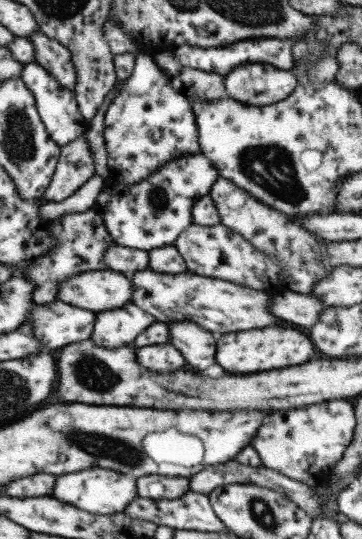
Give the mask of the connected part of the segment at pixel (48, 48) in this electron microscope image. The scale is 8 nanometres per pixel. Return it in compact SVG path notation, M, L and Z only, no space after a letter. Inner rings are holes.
M41 31L27 36L27 39L34 43L36 63L45 68L63 89L74 91L76 71L70 50Z

